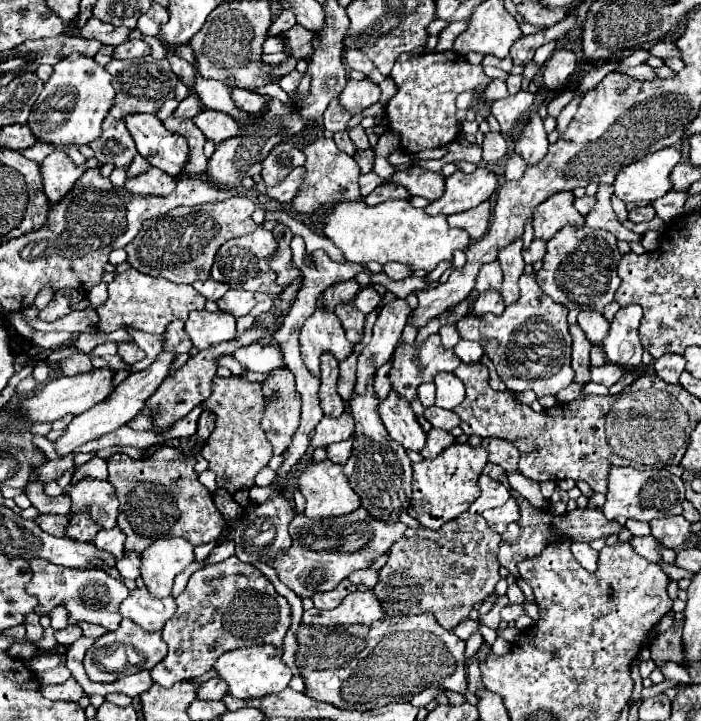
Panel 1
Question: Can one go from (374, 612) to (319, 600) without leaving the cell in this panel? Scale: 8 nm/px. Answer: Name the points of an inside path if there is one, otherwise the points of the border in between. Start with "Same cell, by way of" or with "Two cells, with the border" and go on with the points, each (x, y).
Two cells, with the border (314, 607), (319, 610), (331, 611), (338, 607), (342, 599), (345, 599), (350, 593), (357, 590)

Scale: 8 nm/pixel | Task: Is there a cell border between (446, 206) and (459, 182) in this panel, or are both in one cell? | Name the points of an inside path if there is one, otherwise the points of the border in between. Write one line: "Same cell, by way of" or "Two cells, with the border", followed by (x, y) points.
Same cell, by way of (449, 194)

